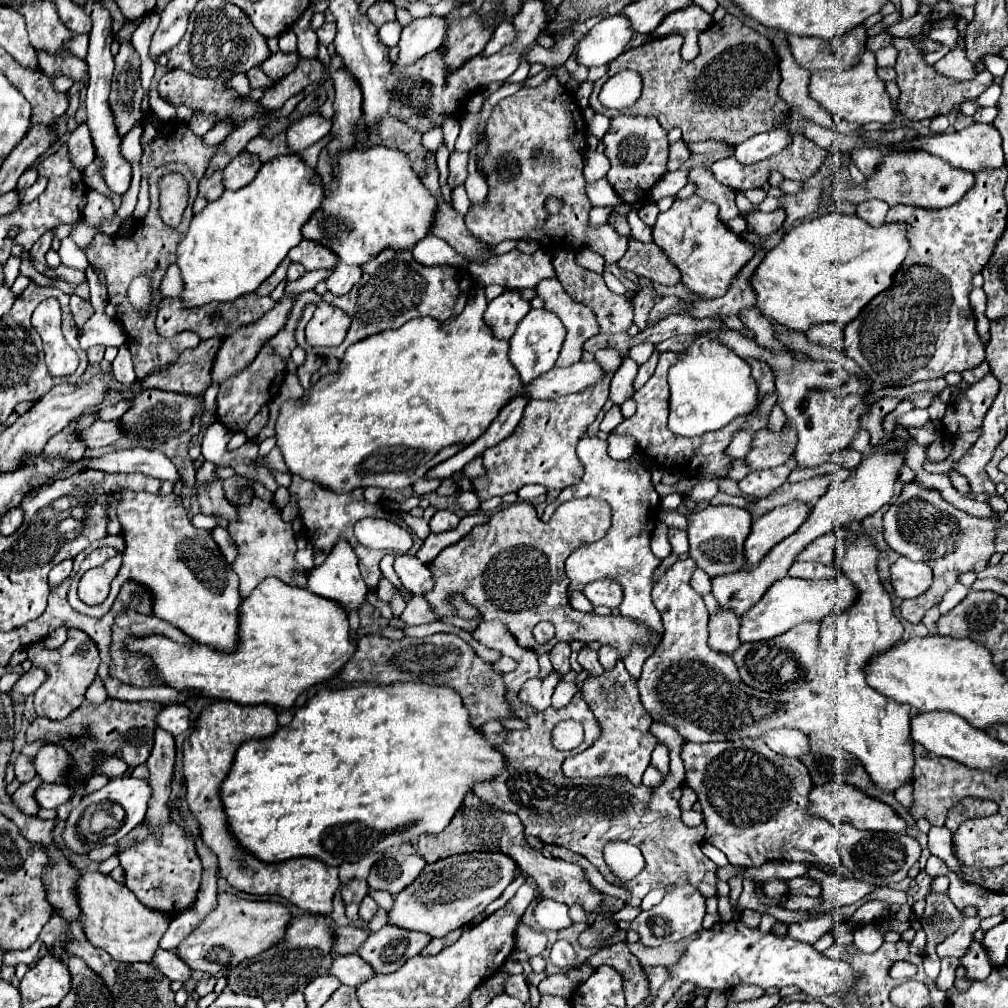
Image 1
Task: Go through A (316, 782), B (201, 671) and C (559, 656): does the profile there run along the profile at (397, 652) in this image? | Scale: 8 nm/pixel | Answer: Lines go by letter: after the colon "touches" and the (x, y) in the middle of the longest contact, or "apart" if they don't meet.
A: touches (429, 684)
B: touches (349, 659)
C: apart

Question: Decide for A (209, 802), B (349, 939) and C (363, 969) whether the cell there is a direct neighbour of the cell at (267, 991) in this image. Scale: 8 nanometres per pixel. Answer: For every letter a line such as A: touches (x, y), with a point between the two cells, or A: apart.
A: touches (317, 914)
B: touches (335, 941)
C: touches (332, 963)

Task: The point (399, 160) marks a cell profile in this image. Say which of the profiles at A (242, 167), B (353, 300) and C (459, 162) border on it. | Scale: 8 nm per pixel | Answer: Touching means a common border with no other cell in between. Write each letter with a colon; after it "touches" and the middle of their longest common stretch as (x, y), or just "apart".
A: touches (310, 217)
B: touches (385, 249)
C: apart

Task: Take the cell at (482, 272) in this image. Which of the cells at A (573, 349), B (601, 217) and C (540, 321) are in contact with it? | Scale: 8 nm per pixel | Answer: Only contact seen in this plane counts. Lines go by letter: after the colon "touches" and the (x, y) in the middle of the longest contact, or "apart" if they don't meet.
A: touches (543, 280)
B: apart
C: apart

